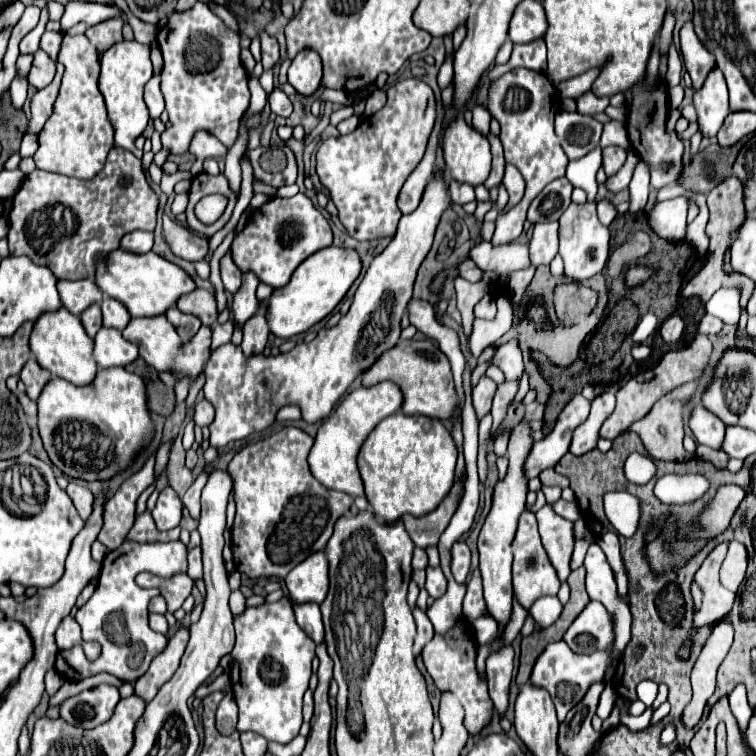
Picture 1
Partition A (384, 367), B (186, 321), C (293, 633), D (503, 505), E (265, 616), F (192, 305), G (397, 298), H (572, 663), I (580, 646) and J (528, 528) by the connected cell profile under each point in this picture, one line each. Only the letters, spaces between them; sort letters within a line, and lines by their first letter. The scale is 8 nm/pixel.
A
B
C E
D
F
G
H
I
J

